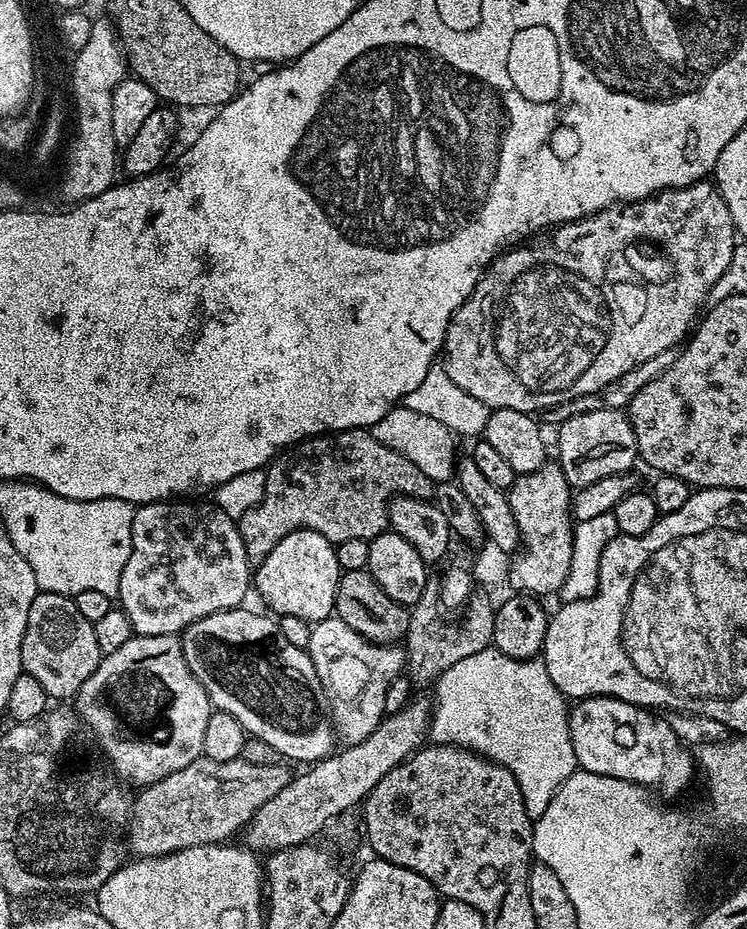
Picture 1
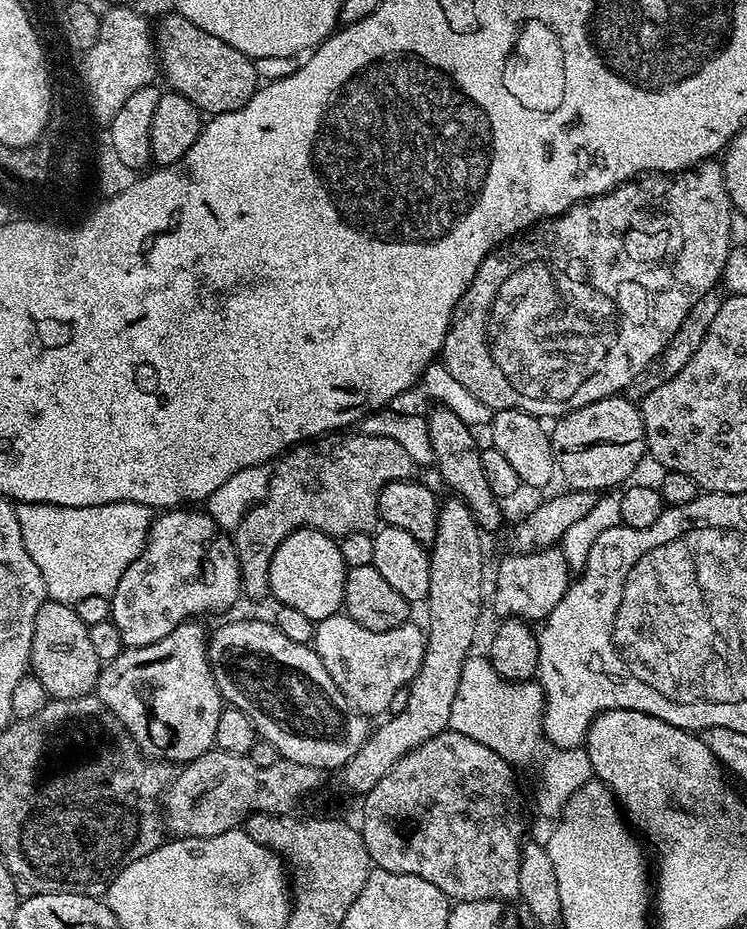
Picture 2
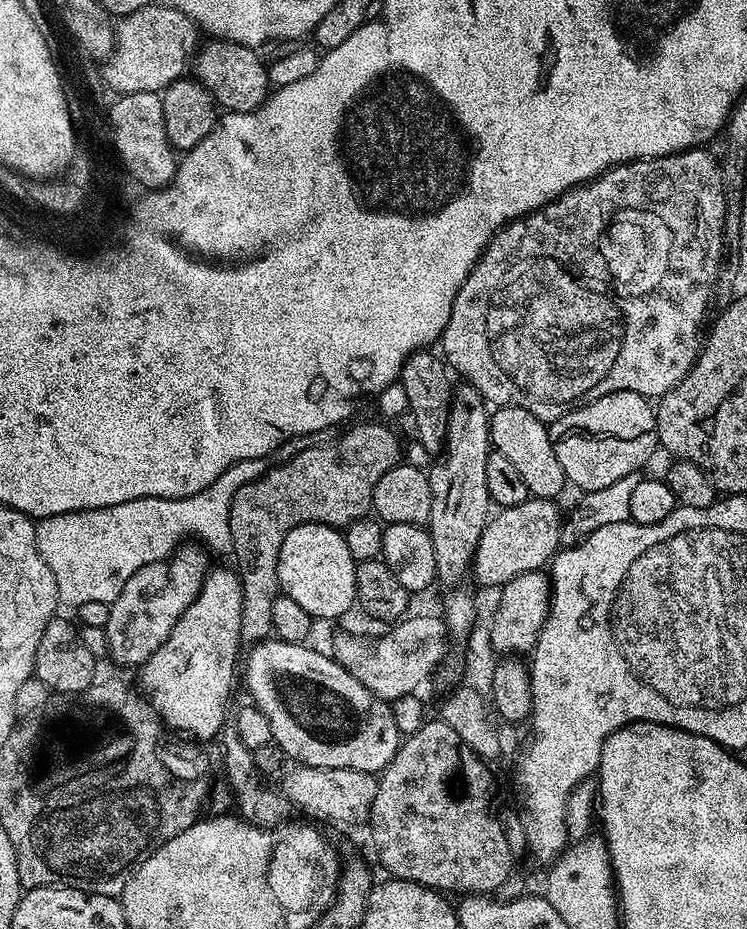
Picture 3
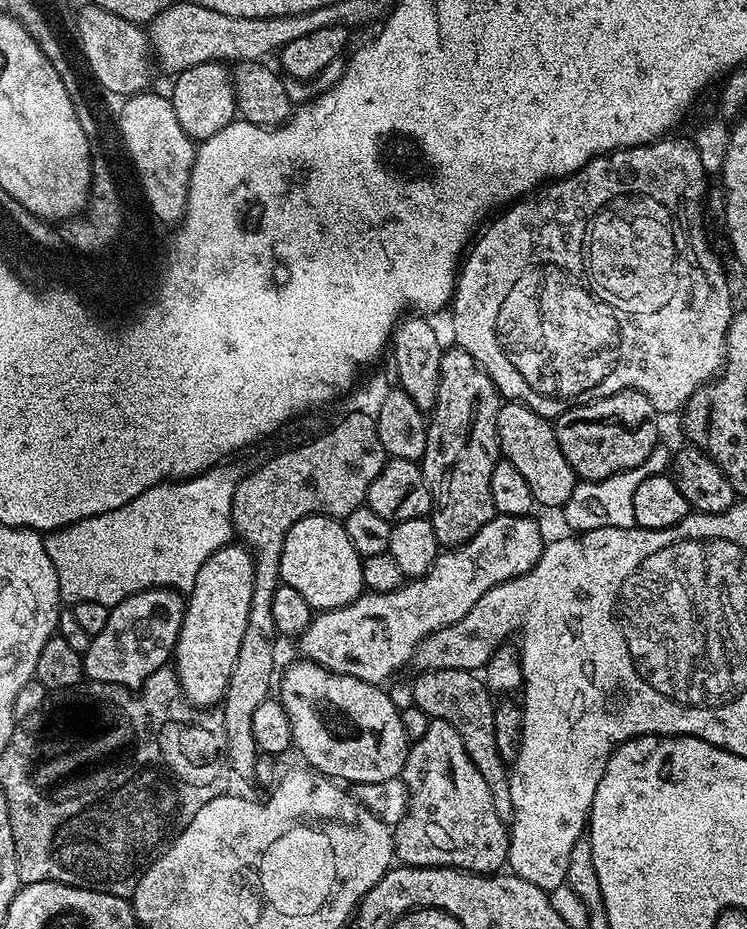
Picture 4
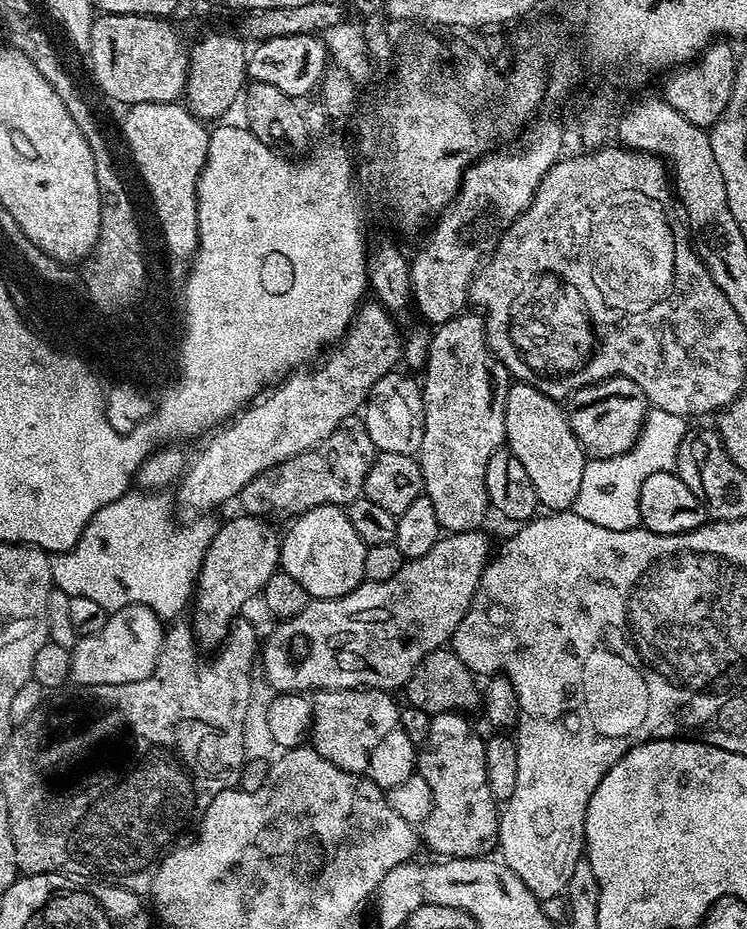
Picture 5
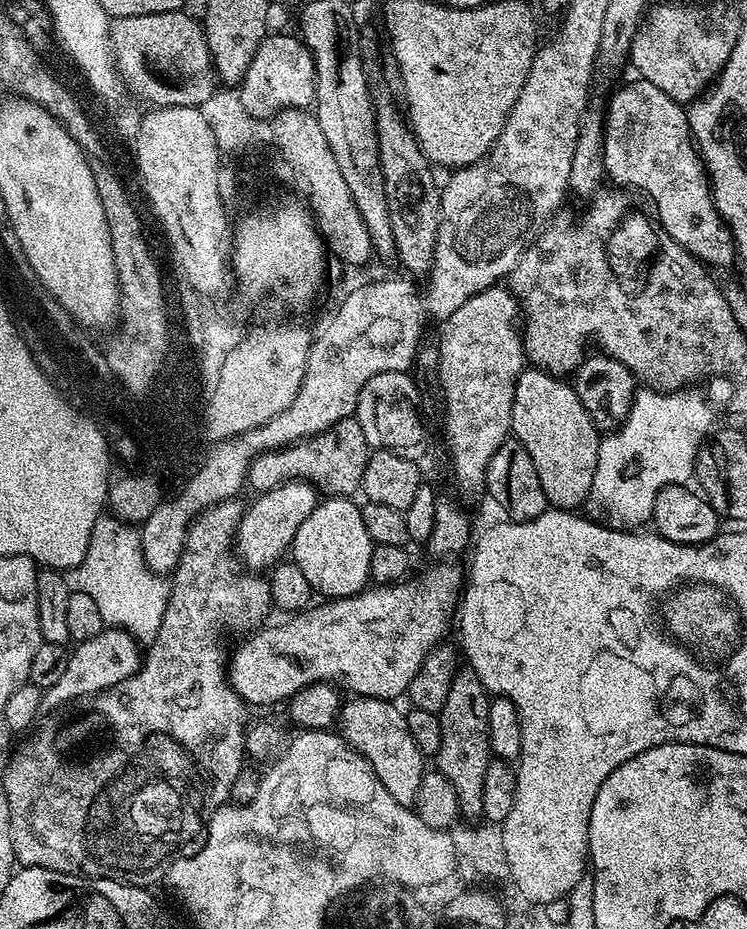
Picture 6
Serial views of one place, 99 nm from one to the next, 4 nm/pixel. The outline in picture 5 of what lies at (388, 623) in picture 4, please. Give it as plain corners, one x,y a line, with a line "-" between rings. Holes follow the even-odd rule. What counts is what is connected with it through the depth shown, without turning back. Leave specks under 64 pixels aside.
483,531
475,532
453,532
441,535
438,542
434,542
434,547
430,549
430,554
422,554
422,558
409,560
394,574
394,578
386,578
386,582
374,582
364,580
350,594
339,596
333,600
309,599
306,610
302,614
294,614
294,618
281,620
275,626
276,629
268,636
268,641
263,641
262,651
258,660
264,663
264,676
268,679
268,684
273,689
273,693
298,692
301,694
311,693
313,690
327,690
330,688
363,688
365,690
393,690
392,688
403,689
408,679
414,674
414,670
419,663
432,651
443,649
451,641
452,635
456,632
456,627
462,622
462,618
468,612
468,607
472,605
472,599
476,596
476,587
480,584
480,579
484,573
484,567
488,565
490,551
488,552
488,540
483,536

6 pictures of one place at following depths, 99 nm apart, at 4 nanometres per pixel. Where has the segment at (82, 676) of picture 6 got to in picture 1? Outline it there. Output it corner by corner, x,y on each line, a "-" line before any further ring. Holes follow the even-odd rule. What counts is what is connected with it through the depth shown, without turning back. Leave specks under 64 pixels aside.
180,498
175,502
172,500
159,500
157,504
141,504
136,508
136,513
134,514
134,526
132,527
132,549
130,550
130,558
126,562
126,566
122,570
122,578
120,579
120,594
118,597
119,607
124,609
126,618
130,618
130,626
132,627
133,633
138,636
175,636
183,632
186,626
190,626
194,622
198,622
198,618
206,618
210,614
215,612
225,612
231,608
241,607
245,603
244,595
247,594
248,588
250,592
250,565
248,559
246,558
246,546
242,546
242,534
240,533
240,525
237,521
230,515
222,511
221,508
217,506
215,502
208,502
208,504
191,504
191,499

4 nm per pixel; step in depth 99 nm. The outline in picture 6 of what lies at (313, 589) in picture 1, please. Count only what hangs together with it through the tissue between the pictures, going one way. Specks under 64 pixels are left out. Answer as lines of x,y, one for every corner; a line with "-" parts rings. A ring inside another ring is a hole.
324,498
315,510
298,526
290,549
290,560
306,574
313,593
324,598
354,596
364,591
369,583
372,539
366,534
366,522
362,522
361,505
352,498

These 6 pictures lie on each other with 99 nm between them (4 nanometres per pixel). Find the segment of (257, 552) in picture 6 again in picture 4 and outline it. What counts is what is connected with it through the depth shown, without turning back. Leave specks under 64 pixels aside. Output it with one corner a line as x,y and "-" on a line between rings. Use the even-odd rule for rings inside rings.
230,543
225,546
225,548
220,548
214,554
210,554
210,558
206,558
206,562
202,562
202,570
198,570
198,578
194,582
191,592
187,593
182,626
180,627
180,633
176,639
176,647
174,649
174,667
176,669
176,676
180,679
182,690
186,694
186,698
190,703
196,705
197,708
212,708
213,706
219,705
226,694
228,683
234,670
234,662
238,662
238,650
242,646
242,634
246,634
246,618
250,618
250,598
254,598
255,565
252,561
252,553
244,547
243,543

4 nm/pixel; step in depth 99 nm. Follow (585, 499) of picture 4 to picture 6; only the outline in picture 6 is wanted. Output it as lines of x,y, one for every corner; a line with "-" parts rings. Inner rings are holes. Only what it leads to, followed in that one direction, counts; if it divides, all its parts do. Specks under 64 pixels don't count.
637,391
626,419
619,428
609,431
598,446
598,466
586,512
610,528
643,529
649,523
657,494
666,486
687,485
688,479
693,479
696,456
714,428
712,408
706,401
676,400
680,398
674,398
670,392
661,392
655,397
657,400
648,400
647,394

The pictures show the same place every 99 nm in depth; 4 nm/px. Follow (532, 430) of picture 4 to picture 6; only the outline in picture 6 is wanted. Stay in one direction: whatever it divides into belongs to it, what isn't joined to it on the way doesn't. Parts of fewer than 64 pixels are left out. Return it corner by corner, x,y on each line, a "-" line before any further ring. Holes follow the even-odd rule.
525,367
516,379
514,406
512,407
511,435
522,446
538,470
538,482
542,482
542,494
546,494
549,505
556,510
576,510
587,501
590,486
594,482
594,470
598,466
598,446
602,439
601,429
590,418
582,406
575,387
567,379
544,372
541,368

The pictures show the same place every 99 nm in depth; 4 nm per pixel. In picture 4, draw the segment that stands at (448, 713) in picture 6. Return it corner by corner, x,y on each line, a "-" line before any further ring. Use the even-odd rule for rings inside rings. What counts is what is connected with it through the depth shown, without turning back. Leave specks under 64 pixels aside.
432,720
422,738
411,741
402,779
408,791
408,809
394,825
392,850
401,865
410,867
452,867
483,874
499,873
508,859
509,829
500,820
491,801
486,781
471,762
453,726

